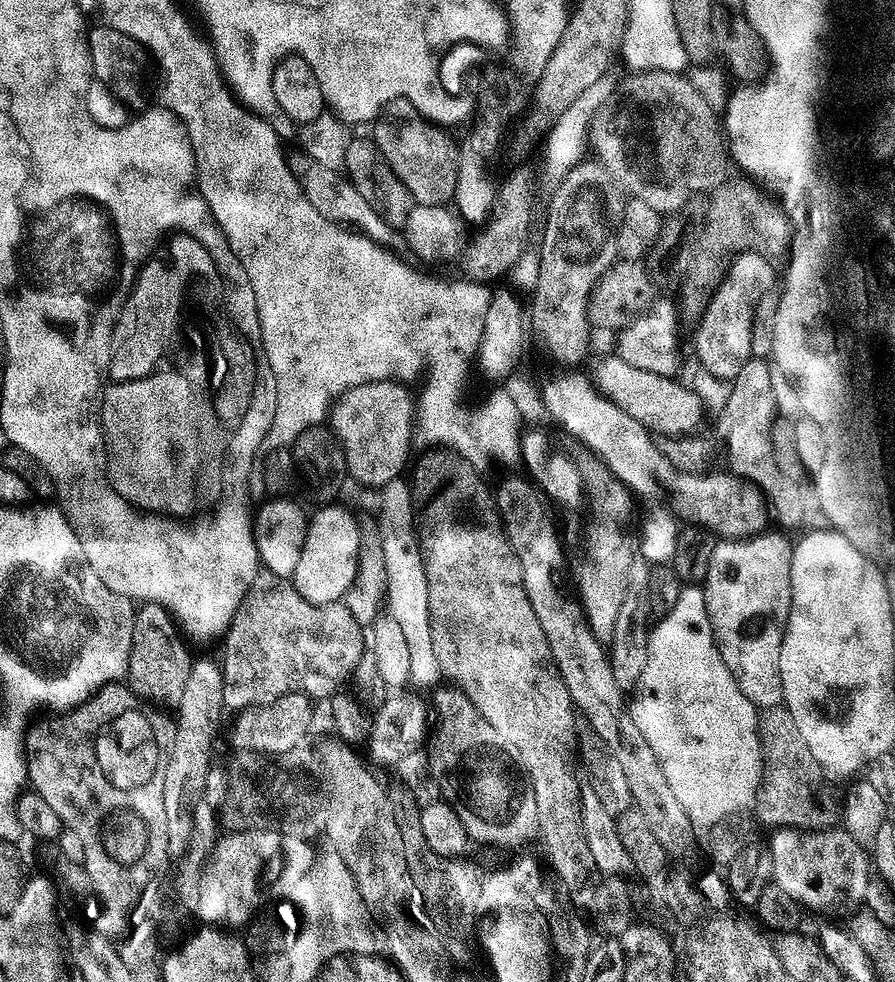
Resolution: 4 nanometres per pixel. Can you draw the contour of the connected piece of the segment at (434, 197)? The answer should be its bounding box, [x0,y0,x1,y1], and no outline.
[370,119,459,205]

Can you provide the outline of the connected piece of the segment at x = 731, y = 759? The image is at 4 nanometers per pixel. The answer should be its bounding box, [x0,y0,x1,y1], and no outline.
[632,587,762,824]

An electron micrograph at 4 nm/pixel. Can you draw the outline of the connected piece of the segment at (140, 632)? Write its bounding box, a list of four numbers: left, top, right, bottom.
[126,603,193,705]

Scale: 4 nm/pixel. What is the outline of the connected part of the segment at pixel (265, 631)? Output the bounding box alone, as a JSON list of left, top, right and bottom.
[222,586,366,698]

